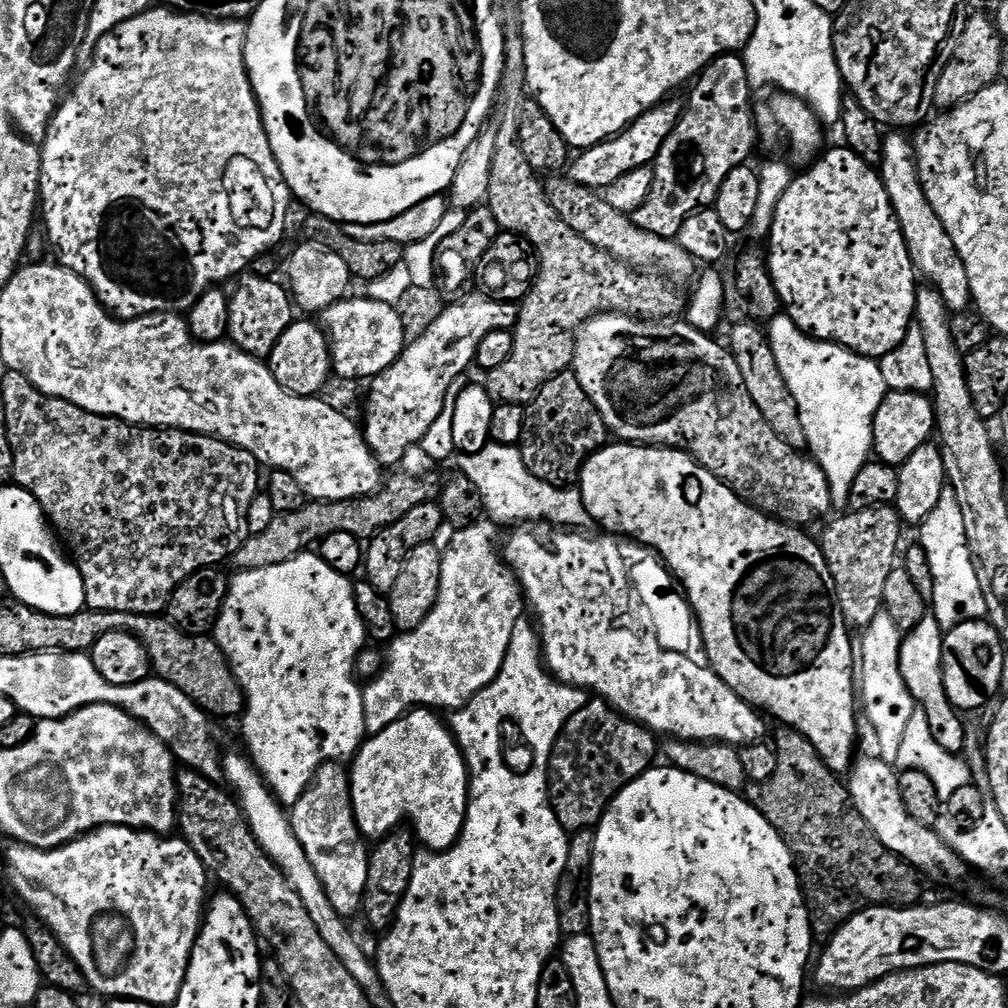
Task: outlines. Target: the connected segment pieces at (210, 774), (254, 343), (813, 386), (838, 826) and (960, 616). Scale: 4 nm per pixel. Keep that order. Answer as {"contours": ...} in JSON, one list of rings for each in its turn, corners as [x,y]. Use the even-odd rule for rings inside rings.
{"contours":[[[[155,674],[146,681],[148,688],[148,729],[172,751],[173,756],[185,769],[198,772],[208,780],[219,781],[222,776],[222,752],[216,749],[216,740],[212,737],[213,721],[207,712],[187,697],[177,686],[161,680]]],[[[251,274],[239,277],[240,289],[231,293],[230,322],[228,323],[227,339],[246,354],[261,358],[271,357],[274,346],[282,334],[294,322],[294,301],[289,289],[279,279],[258,278]]],[[[786,314],[767,321],[766,331],[778,370],[782,370],[794,402],[798,402],[798,418],[802,418],[802,430],[806,430],[807,451],[826,474],[832,507],[847,509],[850,486],[854,486],[858,470],[870,463],[874,452],[874,414],[878,414],[878,406],[882,406],[889,393],[880,365],[873,357],[859,356],[841,344],[808,336]]],[[[780,726],[777,729],[774,751],[778,758],[778,770],[774,772],[774,778],[770,778],[765,784],[749,783],[746,799],[768,819],[774,830],[778,830],[778,834],[792,851],[792,859],[796,861],[796,870],[800,874],[800,887],[807,897],[813,933],[817,937],[827,938],[864,908],[903,908],[905,905],[915,905],[916,895],[920,892],[921,873],[900,856],[886,850],[882,842],[878,842],[870,826],[866,826],[862,814],[858,814],[852,804],[852,795],[849,794],[845,781],[828,769],[810,741],[793,728]]],[[[945,487],[942,498],[938,498],[938,506],[930,510],[923,524],[919,525],[918,532],[920,532],[920,544],[924,547],[924,556],[928,559],[928,572],[933,580],[930,612],[940,623],[940,627],[947,630],[971,620],[985,619],[988,615],[988,603],[978,582],[962,509],[952,487]]]]}

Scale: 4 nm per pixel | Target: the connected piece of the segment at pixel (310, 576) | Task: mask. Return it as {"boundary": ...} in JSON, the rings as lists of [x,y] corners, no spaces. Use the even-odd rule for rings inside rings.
{"boundary":[[[315,551],[301,552],[300,555],[290,558],[281,564],[266,566],[262,570],[240,570],[231,577],[228,585],[228,597],[220,611],[220,617],[216,620],[214,639],[222,650],[222,654],[228,660],[237,682],[244,692],[247,704],[244,705],[242,721],[244,720],[244,740],[248,743],[247,755],[255,765],[264,784],[272,789],[281,805],[291,806],[296,804],[305,790],[312,785],[316,772],[322,765],[333,762],[344,762],[355,756],[361,744],[366,739],[368,727],[366,726],[366,714],[364,713],[364,694],[361,685],[356,685],[357,668],[356,660],[366,648],[366,633],[364,623],[358,614],[358,602],[353,581],[347,575],[330,567]]]}

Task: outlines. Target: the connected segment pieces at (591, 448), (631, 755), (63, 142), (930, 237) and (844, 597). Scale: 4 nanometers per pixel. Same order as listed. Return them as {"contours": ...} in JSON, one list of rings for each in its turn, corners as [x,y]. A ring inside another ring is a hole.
{"contours":[[[[571,370],[547,380],[536,393],[532,403],[527,405],[526,413],[524,436],[518,447],[530,474],[536,475],[542,482],[559,486],[571,485],[579,477],[586,461],[599,448],[609,443],[610,433],[604,424],[602,414],[598,414],[594,402],[590,402],[590,398],[576,380],[576,373]]],[[[599,698],[589,699],[588,703],[582,706],[582,710],[578,710],[564,724],[563,730],[560,732],[560,737],[556,739],[556,744],[552,748],[552,757],[548,760],[548,800],[552,804],[554,814],[558,818],[558,822],[564,827],[565,832],[571,834],[574,832],[582,832],[585,830],[595,829],[601,818],[604,817],[604,812],[608,808],[608,804],[615,796],[620,793],[624,787],[632,780],[637,780],[643,772],[648,771],[653,767],[658,760],[658,744],[656,748],[657,737],[650,729],[645,728],[643,724],[636,724],[632,720],[626,720],[611,704],[606,703]]],[[[167,6],[149,7],[148,11],[122,22],[110,34],[106,34],[96,44],[96,53],[92,55],[88,68],[84,72],[84,77],[76,84],[76,89],[72,92],[72,97],[65,99],[57,107],[56,115],[52,118],[52,123],[48,126],[48,136],[44,140],[44,146],[41,148],[42,162],[40,163],[40,204],[42,205],[42,220],[48,227],[48,240],[56,247],[59,263],[69,268],[71,272],[77,272],[83,280],[96,292],[96,297],[100,299],[101,304],[112,313],[113,316],[121,320],[135,320],[138,316],[153,316],[159,312],[175,312],[177,314],[187,314],[206,294],[208,289],[223,285],[223,280],[239,277],[263,252],[275,249],[275,244],[284,236],[284,227],[288,224],[288,203],[293,203],[294,197],[288,191],[288,184],[282,178],[282,170],[274,158],[274,150],[270,150],[270,138],[264,129],[264,118],[260,115],[260,103],[256,100],[256,95],[252,89],[252,83],[246,70],[244,61],[244,38],[246,28],[239,20],[214,20],[210,16],[198,16],[186,12],[177,12]]],[[[892,130],[885,135],[882,146],[882,162],[878,165],[881,180],[886,186],[886,194],[894,206],[894,214],[900,223],[908,253],[917,273],[924,276],[929,285],[942,296],[949,313],[965,311],[972,304],[970,278],[966,278],[966,266],[950,238],[946,234],[946,226],[934,214],[934,206],[926,198],[920,185],[920,175],[916,169],[916,149],[913,141],[908,140],[903,131]]],[[[895,507],[867,508],[861,512],[849,511],[840,514],[836,521],[824,532],[822,547],[826,566],[830,566],[830,574],[834,578],[836,587],[836,601],[844,615],[844,621],[856,630],[867,628],[870,622],[880,613],[884,607],[884,591],[886,590],[886,578],[890,578],[893,568],[897,567],[896,551],[900,548],[900,528],[902,521]]]]}

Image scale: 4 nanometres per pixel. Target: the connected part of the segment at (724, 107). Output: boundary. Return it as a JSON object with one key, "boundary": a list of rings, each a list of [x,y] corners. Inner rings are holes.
{"boundary":[[[727,52],[714,58],[704,67],[694,87],[678,126],[674,126],[674,134],[666,138],[666,146],[660,151],[650,198],[630,214],[634,226],[673,241],[690,214],[697,208],[715,205],[726,174],[737,166],[747,165],[748,155],[756,148],[756,120],[752,117],[754,89],[748,82],[743,55]]]}

